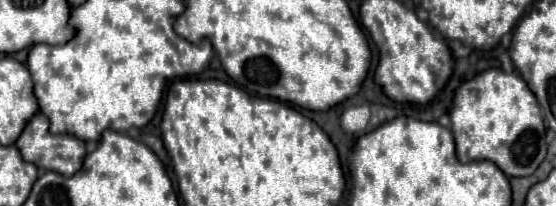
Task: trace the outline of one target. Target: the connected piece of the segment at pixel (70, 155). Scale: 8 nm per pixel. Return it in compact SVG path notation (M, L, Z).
M36 112L24 126L22 134L16 140L16 148L22 152L22 158L26 162L32 162L40 170L54 170L62 176L72 176L82 166L82 160L86 156L84 140L76 138L74 134L50 134L48 132L48 120L42 112Z

